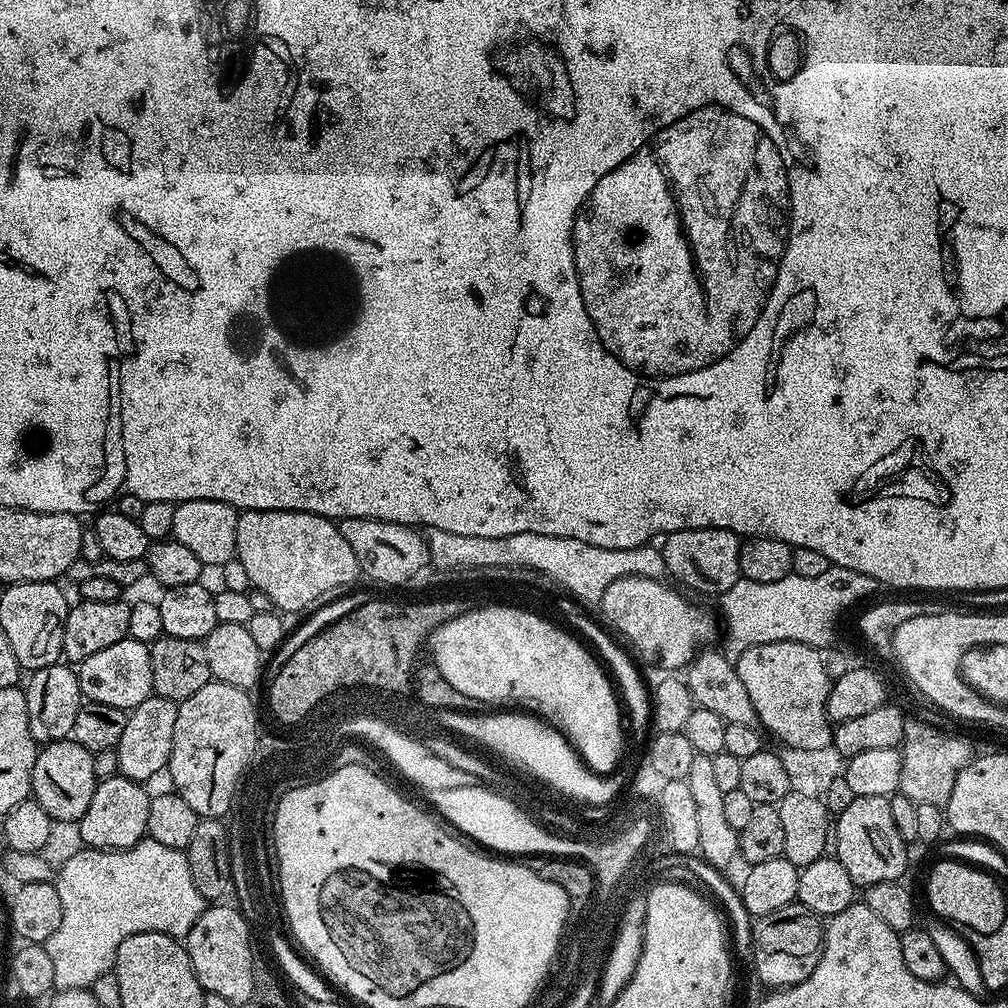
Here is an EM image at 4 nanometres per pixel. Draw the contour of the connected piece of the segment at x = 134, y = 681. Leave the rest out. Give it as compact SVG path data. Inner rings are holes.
M129 638L114 642L114 646L106 646L106 650L98 650L98 654L90 654L90 658L79 661L81 697L94 704L125 710L137 708L142 702L146 702L146 698L153 695L148 649L149 645Z

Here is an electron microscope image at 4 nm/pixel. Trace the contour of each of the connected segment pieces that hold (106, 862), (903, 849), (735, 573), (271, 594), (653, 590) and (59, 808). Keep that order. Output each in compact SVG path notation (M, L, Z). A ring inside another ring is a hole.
M150 838L139 840L134 846L123 848L122 850L108 851L107 848L89 848L87 846L79 849L64 865L59 865L58 871L54 876L54 883L58 890L58 898L62 898L62 923L59 924L58 930L54 930L54 934L50 934L46 945L50 954L50 962L54 962L54 982L56 988L60 990L74 990L75 988L91 989L94 978L98 978L102 974L112 972L116 967L116 955L118 954L118 946L122 946L122 942L126 942L128 936L133 936L139 932L161 932L167 936L177 938L187 937L188 931L194 926L194 922L198 922L198 918L204 913L206 901L202 898L202 894L198 894L198 890L194 886L194 878L190 874L190 866L188 865L188 857L181 849L171 848L170 846L162 846L162 842L154 842Z
M855 796L834 820L834 856L846 866L857 886L900 880L908 868L909 845L894 826L890 799L886 796ZM836 848L836 852L835 852Z
M687 528L669 532L662 540L664 569L669 577L673 576L671 579L677 585L685 584L696 592L705 592L713 598L719 597L726 590L730 590L734 582L742 579L740 575L741 543L741 537L735 532L721 528Z
M241 511L235 559L242 562L252 587L262 590L273 609L284 614L311 609L329 594L355 585L356 576L361 575L358 558L354 558L354 550L342 538L339 527L328 517L309 512Z
M645 576L618 578L606 586L598 611L608 619L607 627L613 633L621 632L632 643L631 651L640 660L664 668L660 670L684 670L697 652L711 645L708 643L715 638L716 632L718 636L718 620L715 615L707 616L694 605L687 604L671 583L664 583L663 579L651 580Z
M71 738L45 744L37 751L32 771L31 795L40 803L42 810L50 814L52 821L60 823L61 820L64 824L71 820L72 823L79 822L82 814L86 814L98 783L92 754L90 750L86 750L86 746Z

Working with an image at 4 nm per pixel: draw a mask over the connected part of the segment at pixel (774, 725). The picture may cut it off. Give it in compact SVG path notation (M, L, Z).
M766 642L758 646L750 646L745 652L735 657L734 663L738 670L738 678L742 678L746 690L750 693L750 702L754 702L754 710L760 719L760 728L763 729L769 737L771 737L770 735L777 736L782 742L780 743L781 745L789 748L797 748L798 750L822 750L823 748L829 747L832 743L834 721L828 716L828 695L832 689L833 677L831 675L828 676L828 668L824 665L824 660L820 656L823 656L821 649L812 648L808 644L803 644L802 642Z

